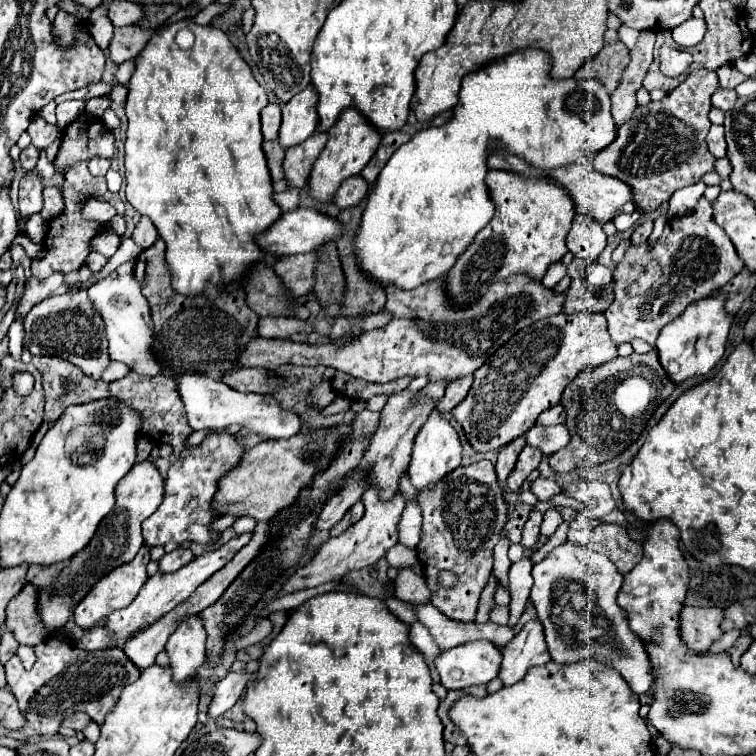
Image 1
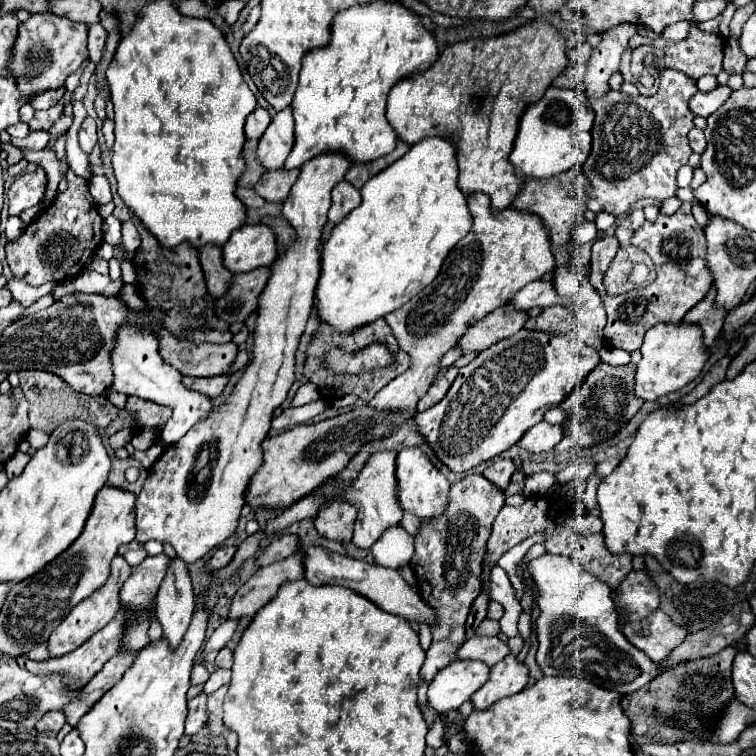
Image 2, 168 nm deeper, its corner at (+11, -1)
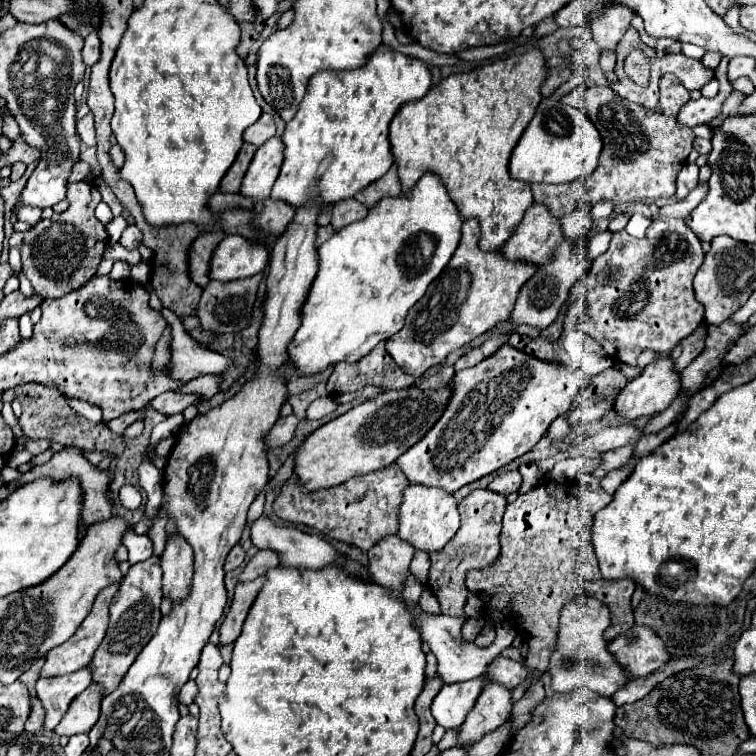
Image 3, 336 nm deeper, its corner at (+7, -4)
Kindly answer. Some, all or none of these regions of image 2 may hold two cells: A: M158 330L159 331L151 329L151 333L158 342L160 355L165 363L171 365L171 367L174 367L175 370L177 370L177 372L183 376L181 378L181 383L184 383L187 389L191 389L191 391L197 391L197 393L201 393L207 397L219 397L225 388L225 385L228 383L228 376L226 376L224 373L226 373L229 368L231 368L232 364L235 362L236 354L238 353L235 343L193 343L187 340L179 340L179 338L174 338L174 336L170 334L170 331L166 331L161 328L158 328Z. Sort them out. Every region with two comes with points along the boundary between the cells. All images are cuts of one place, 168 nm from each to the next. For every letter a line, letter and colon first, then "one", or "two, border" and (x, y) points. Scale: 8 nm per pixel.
A: two, border (223, 374), (213, 376), (185, 375), (183, 377)

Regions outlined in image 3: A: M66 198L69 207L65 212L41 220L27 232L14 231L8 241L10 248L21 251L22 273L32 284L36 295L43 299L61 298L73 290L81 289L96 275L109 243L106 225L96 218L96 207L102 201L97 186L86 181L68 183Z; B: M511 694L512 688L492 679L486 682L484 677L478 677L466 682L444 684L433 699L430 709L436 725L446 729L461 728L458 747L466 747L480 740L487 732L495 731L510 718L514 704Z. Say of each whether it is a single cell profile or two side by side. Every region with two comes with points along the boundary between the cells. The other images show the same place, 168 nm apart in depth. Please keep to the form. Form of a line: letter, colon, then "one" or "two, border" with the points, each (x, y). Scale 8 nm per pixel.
A: one
B: two, border (487, 682), (482, 687), (480, 694), (460, 726)

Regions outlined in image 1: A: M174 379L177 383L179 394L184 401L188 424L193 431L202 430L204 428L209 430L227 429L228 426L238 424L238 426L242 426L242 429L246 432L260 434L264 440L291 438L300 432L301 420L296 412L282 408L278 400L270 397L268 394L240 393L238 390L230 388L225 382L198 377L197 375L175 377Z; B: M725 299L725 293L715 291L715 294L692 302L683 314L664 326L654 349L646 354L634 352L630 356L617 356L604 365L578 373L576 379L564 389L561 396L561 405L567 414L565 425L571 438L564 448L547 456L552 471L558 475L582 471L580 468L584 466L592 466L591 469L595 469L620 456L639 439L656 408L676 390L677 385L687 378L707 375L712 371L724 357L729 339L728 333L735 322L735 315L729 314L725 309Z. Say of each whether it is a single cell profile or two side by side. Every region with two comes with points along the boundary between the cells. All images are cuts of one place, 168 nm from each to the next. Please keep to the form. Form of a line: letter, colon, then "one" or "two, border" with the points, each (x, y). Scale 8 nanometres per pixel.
A: one
B: two, border (654, 348), (659, 364), (676, 385)

